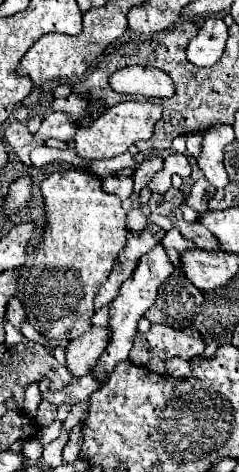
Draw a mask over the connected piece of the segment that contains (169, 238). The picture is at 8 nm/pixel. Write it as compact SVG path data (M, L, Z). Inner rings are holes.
M170 229L170 231L166 231L166 235L164 235L164 239L162 239L162 245L166 247L166 249L176 249L178 253L184 253L184 251L192 251L192 249L196 249L196 245L192 243L192 241L188 241L188 239L184 239L182 235L180 235L180 231L176 231L176 229Z

